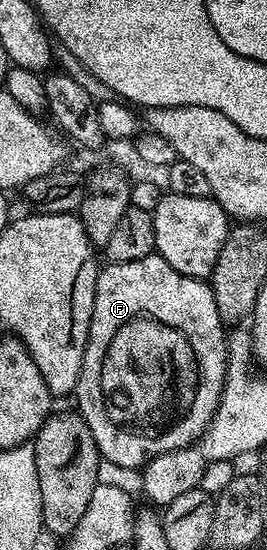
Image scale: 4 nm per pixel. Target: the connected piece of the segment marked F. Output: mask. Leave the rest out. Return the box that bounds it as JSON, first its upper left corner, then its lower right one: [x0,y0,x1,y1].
[74,255,228,469]

